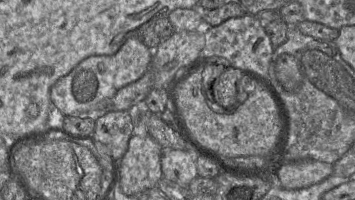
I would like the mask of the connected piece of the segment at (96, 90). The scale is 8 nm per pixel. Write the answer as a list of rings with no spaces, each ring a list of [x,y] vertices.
[[[137,37],[128,38],[113,55],[95,55],[82,60],[50,89],[53,108],[64,116],[74,116],[95,110],[98,105],[113,97],[124,86],[140,79],[152,62],[152,52]]]

